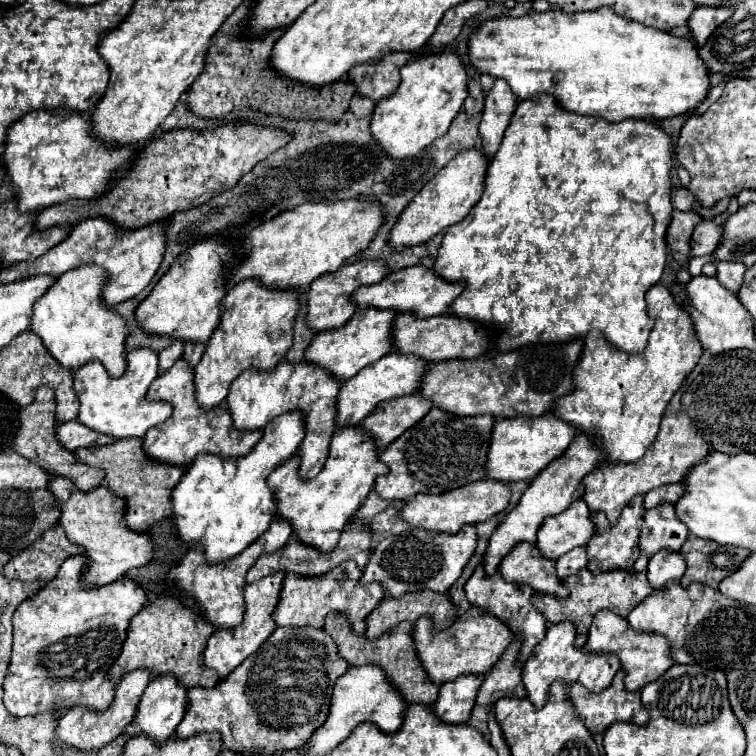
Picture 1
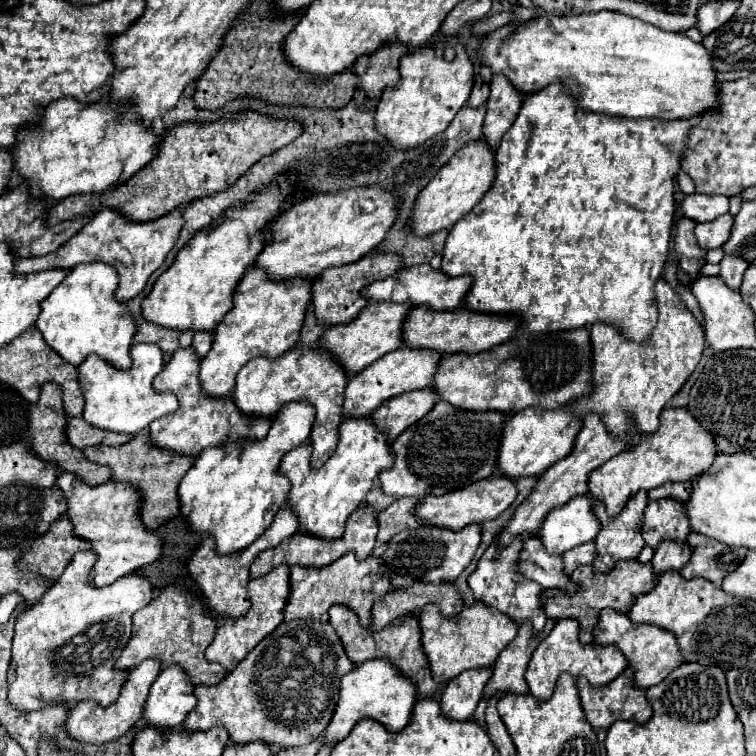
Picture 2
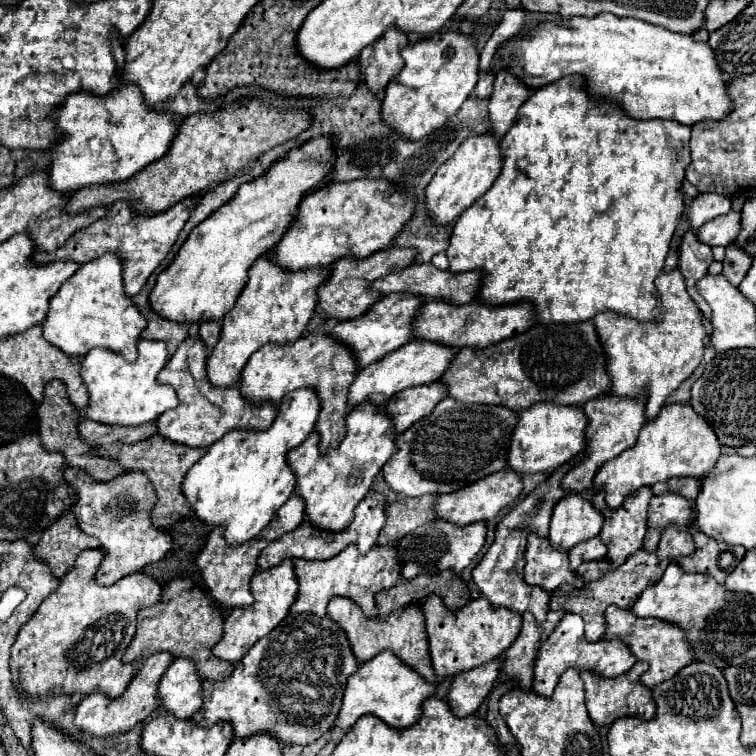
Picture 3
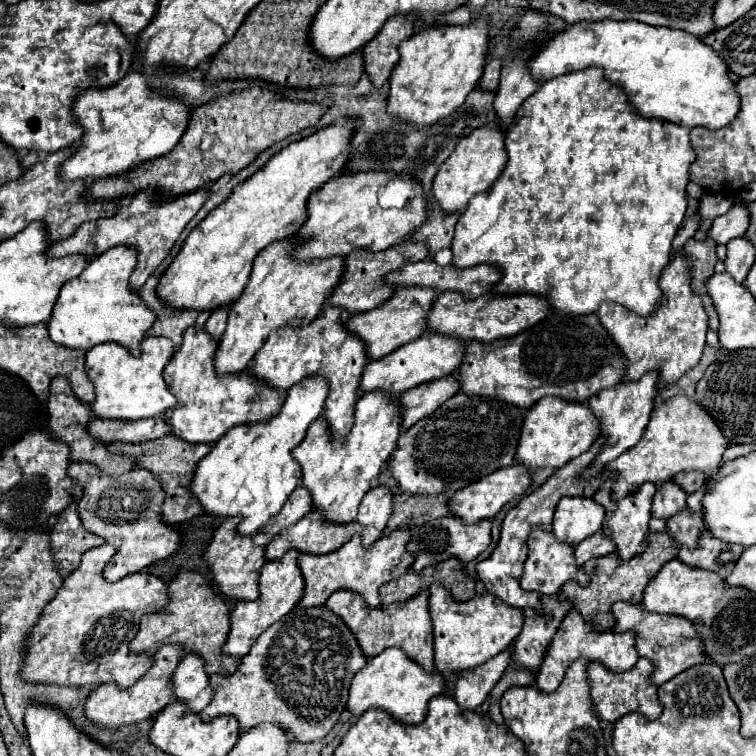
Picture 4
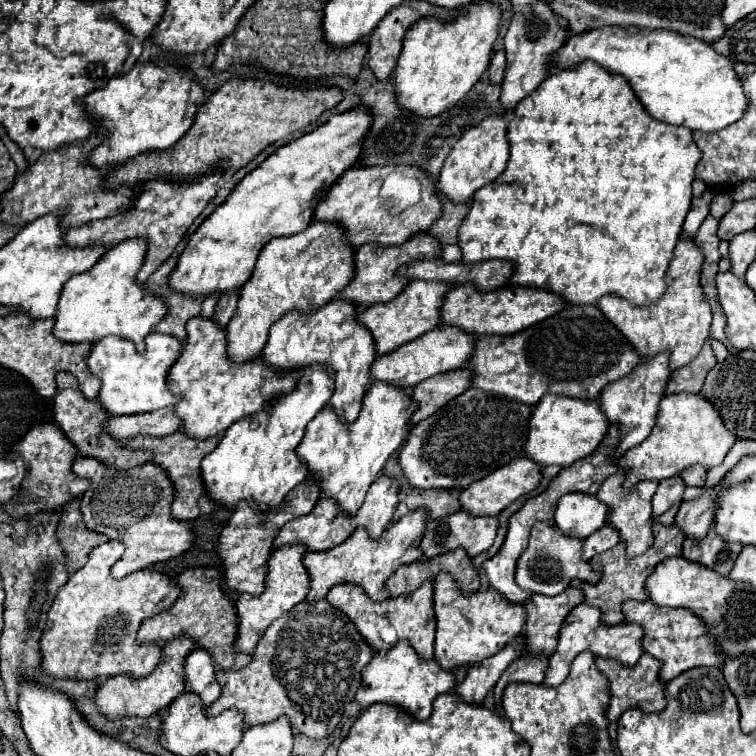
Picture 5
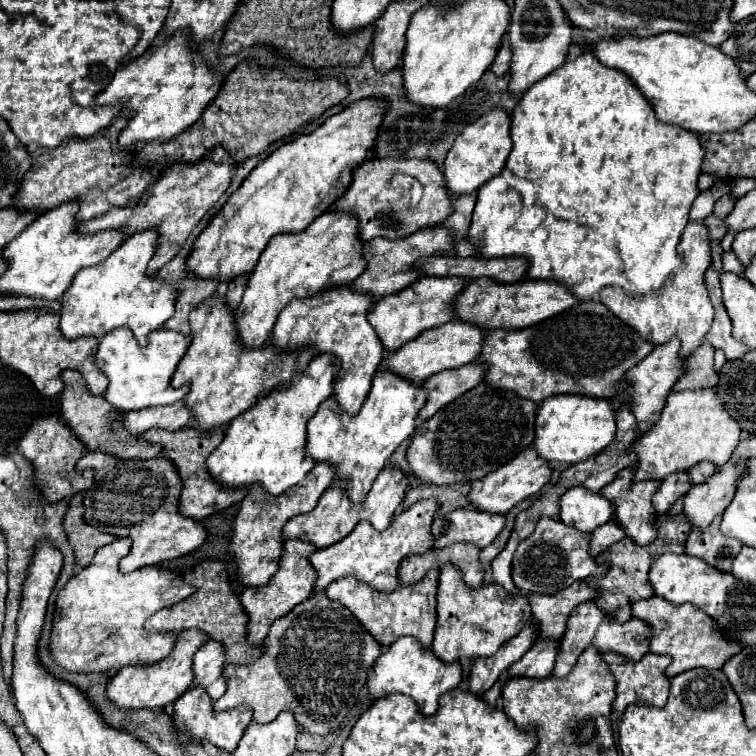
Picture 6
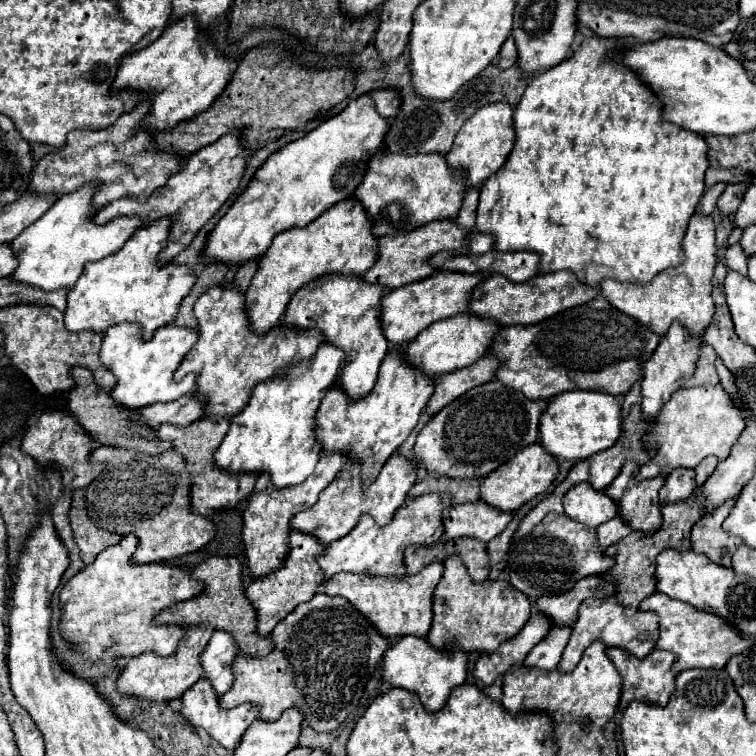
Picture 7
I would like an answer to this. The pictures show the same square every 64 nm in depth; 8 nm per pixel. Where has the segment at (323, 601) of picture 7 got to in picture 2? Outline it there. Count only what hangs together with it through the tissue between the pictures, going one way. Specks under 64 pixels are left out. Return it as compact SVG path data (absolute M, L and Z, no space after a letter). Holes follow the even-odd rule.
M292 620L288 624L280 624L220 684L196 686L194 694L198 704L186 716L182 730L190 734L196 730L224 726L232 744L248 744L256 740L280 748L310 744L312 740L320 738L324 728L328 726L328 720L332 718L332 708L336 708L340 676L344 676L344 672L350 672L352 668L354 664L344 654L340 638L330 624L316 624L312 620Z

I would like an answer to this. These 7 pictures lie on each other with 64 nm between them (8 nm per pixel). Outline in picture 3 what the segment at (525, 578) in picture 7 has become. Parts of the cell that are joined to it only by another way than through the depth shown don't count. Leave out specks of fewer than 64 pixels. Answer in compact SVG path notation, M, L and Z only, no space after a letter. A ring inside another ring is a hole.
M530 534L524 560L524 578L528 584L540 586L546 592L552 592L562 582L574 588L582 588L584 584L584 580L568 568L568 552L556 552L556 548L548 544L548 538Z

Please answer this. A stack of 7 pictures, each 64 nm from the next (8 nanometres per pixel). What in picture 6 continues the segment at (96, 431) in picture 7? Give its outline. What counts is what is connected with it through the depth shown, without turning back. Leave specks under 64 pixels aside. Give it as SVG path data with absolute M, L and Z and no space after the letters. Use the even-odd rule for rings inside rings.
M64 370L62 380L64 380L64 390L60 396L62 420L72 432L76 432L76 436L80 438L80 442L88 452L104 452L108 456L114 456L116 460L148 460L160 454L160 446L144 444L140 438L128 436L128 432L120 428L120 412L112 412L112 408L108 408L108 402L102 396L92 396L84 388L84 378L80 378L80 372Z

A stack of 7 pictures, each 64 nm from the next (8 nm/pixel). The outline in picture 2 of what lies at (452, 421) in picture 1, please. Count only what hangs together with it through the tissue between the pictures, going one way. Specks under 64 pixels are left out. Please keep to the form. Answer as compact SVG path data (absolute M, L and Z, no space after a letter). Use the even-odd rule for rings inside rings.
M436 402L420 422L392 442L394 464L380 474L380 490L392 498L422 498L426 494L440 496L488 478L492 464L496 464L496 440L504 418L500 412L456 412L450 404Z

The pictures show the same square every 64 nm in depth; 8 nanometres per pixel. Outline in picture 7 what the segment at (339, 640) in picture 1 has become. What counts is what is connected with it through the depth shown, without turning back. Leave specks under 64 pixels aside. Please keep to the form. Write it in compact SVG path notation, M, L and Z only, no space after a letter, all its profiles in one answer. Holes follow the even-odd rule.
M432 562L426 570L416 576L404 576L402 580L380 580L356 574L336 574L332 580L326 582L324 592L328 596L342 596L346 598L362 616L370 620L370 624L386 638L394 640L398 636L414 634L418 638L426 638L432 624L432 600L434 590L440 582L444 564Z

